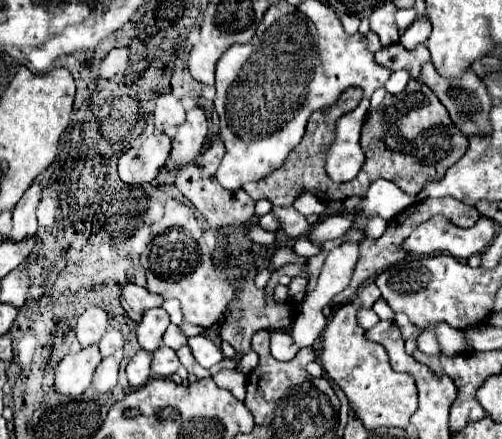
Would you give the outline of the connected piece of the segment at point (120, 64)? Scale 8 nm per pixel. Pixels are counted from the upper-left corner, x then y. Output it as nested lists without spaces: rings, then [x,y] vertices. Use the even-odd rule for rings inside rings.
[[[115,48],[115,50],[111,50],[103,58],[103,62],[99,64],[99,76],[101,78],[113,78],[117,74],[123,74],[125,68],[127,68],[127,56],[129,56],[127,48]]]

